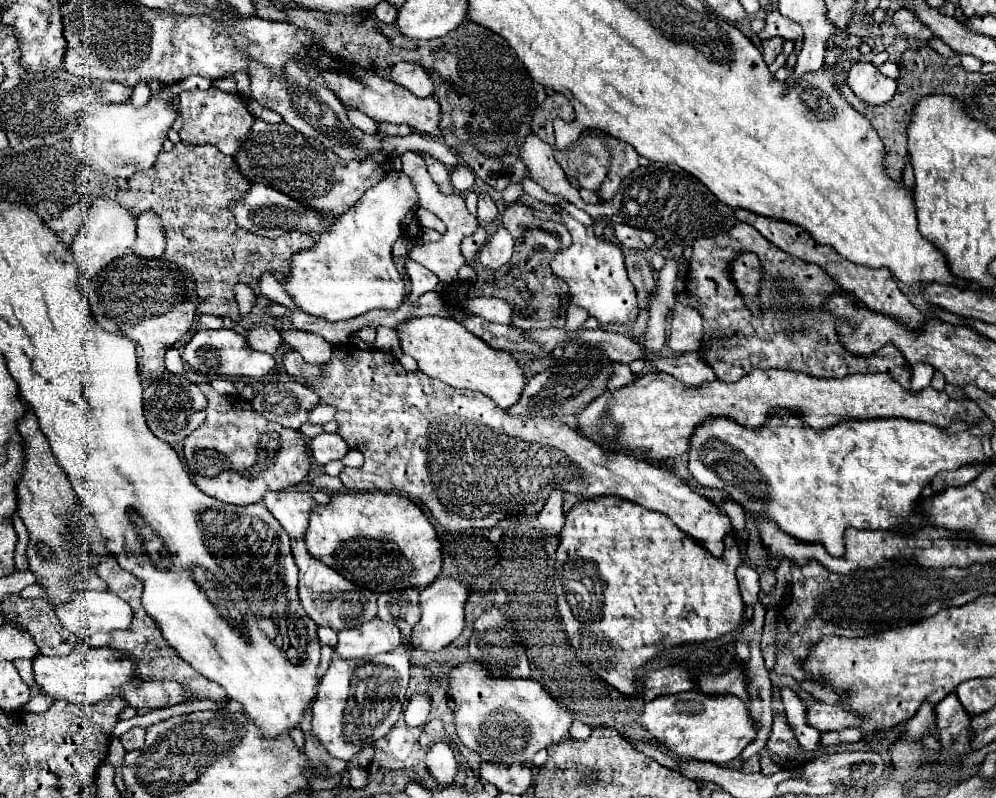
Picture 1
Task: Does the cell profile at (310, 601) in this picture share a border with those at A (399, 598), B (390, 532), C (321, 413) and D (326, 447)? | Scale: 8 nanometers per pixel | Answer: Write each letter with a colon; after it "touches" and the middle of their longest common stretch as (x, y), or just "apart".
A: touches (377, 604)
B: touches (336, 570)
C: apart
D: apart

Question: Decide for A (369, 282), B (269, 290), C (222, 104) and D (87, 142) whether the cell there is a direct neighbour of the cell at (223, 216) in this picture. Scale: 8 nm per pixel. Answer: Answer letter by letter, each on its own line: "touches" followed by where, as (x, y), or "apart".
A: touches (292, 255)
B: touches (266, 272)
C: touches (208, 144)
D: touches (137, 172)

